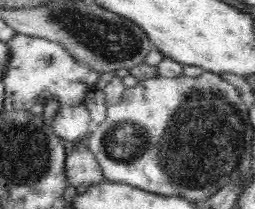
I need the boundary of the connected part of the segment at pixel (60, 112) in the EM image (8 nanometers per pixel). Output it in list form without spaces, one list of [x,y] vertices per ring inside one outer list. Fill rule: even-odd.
[[[86,105],[61,106],[53,116],[51,127],[68,146],[76,145],[93,128]]]

